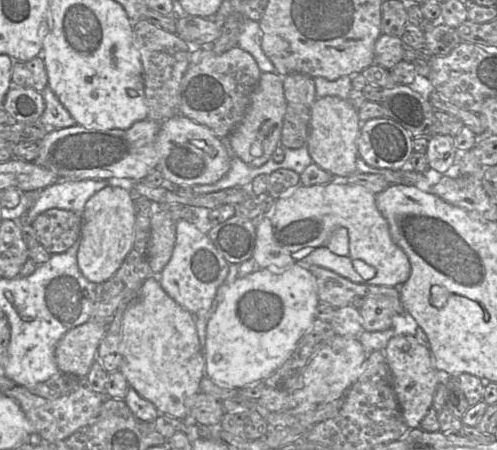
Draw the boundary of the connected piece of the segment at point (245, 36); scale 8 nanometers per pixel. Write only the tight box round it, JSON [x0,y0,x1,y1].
[237,17,285,78]

